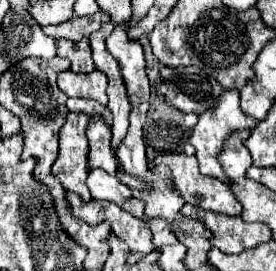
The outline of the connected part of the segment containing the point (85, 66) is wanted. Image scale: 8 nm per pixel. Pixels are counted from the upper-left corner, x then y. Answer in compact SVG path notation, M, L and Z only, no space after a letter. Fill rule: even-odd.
M59 39L57 45L59 45L57 55L71 61L71 71L73 73L91 73L91 71L95 71L91 49L89 49L89 39L81 39L79 43Z

